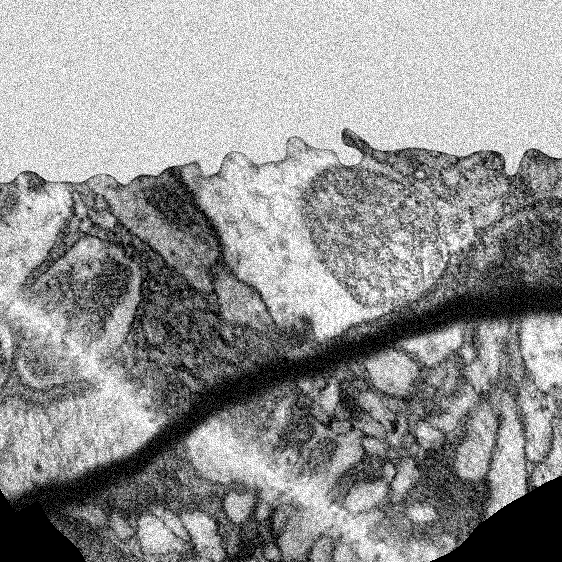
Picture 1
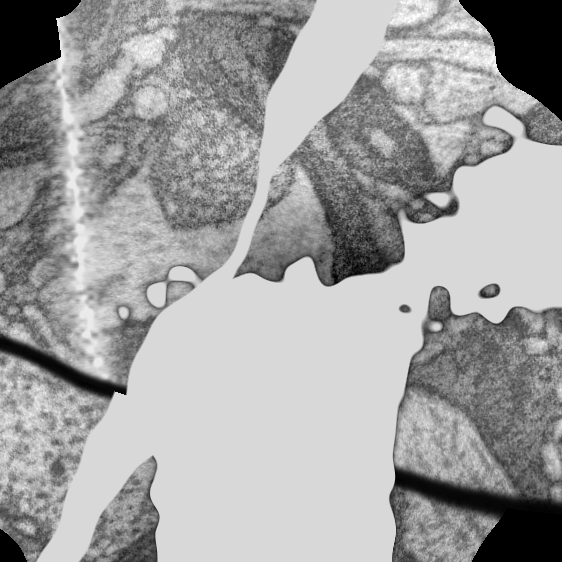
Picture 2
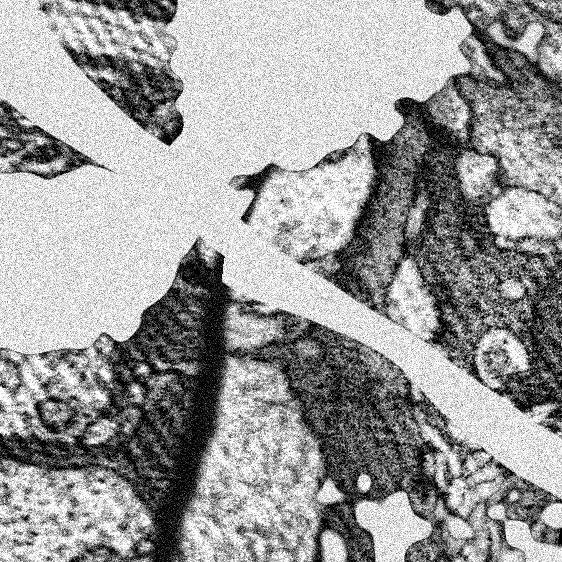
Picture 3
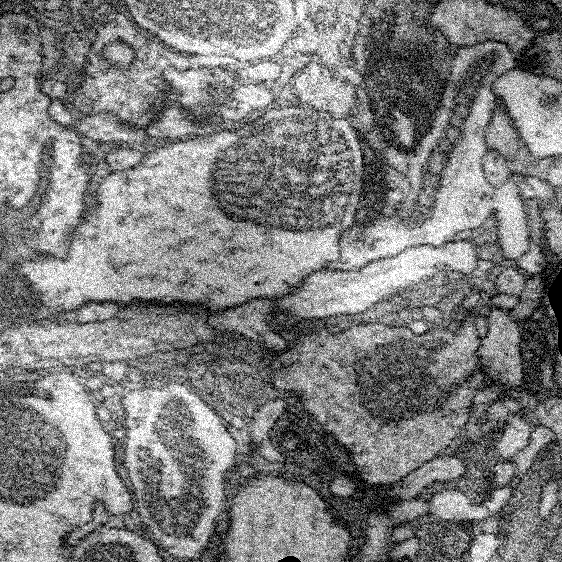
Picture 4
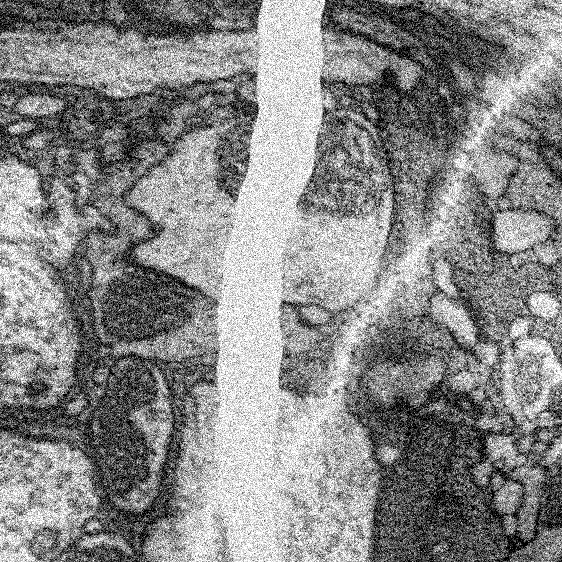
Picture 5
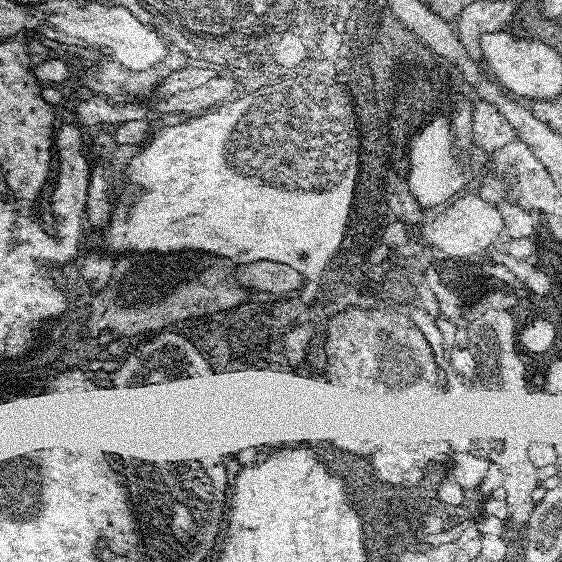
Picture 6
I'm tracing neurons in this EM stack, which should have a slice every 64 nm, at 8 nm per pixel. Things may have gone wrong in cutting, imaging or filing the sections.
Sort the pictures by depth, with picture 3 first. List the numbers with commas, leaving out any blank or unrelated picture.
3, 5, 2, 6, 1, 4

